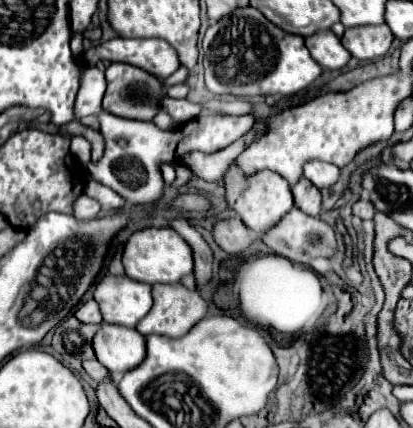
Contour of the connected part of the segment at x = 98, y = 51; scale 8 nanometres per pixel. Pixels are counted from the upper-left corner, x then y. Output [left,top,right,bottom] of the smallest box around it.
[84,38,181,78]

